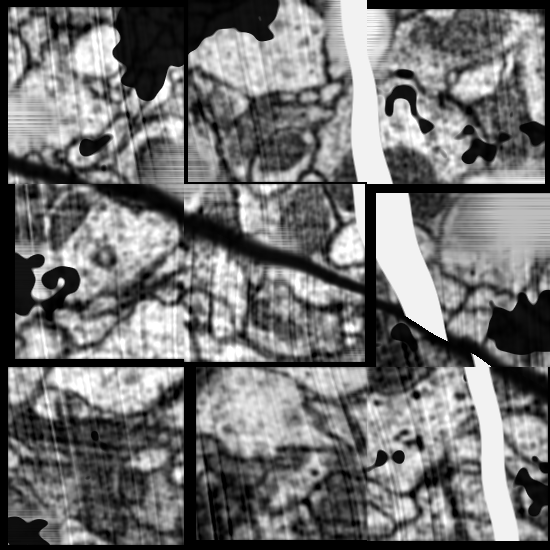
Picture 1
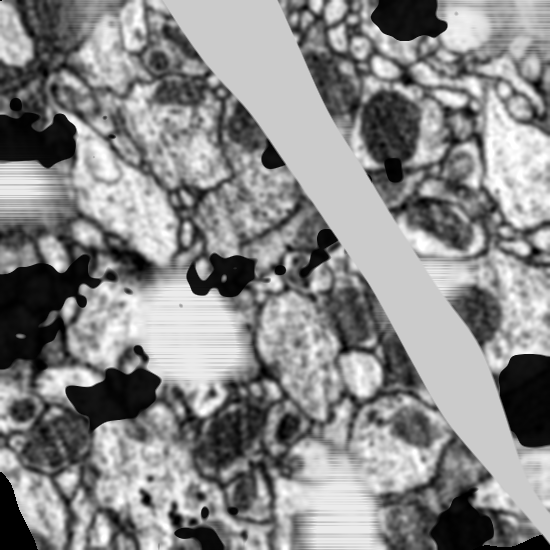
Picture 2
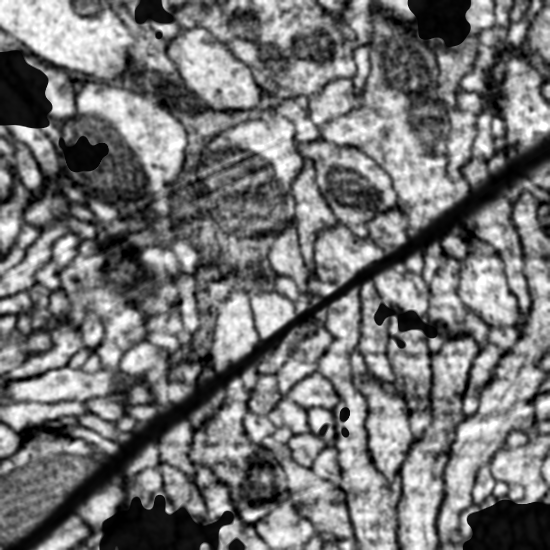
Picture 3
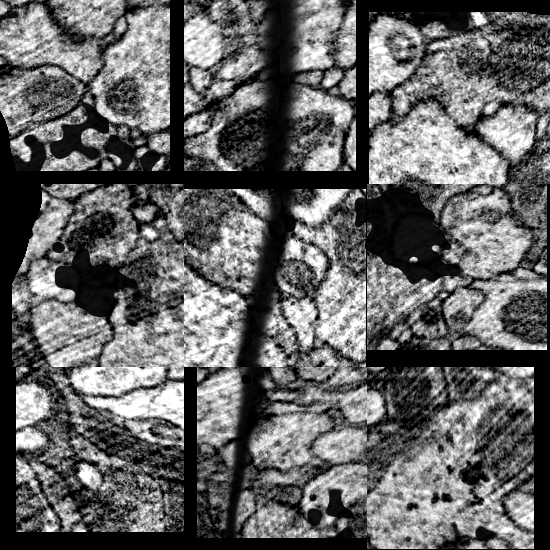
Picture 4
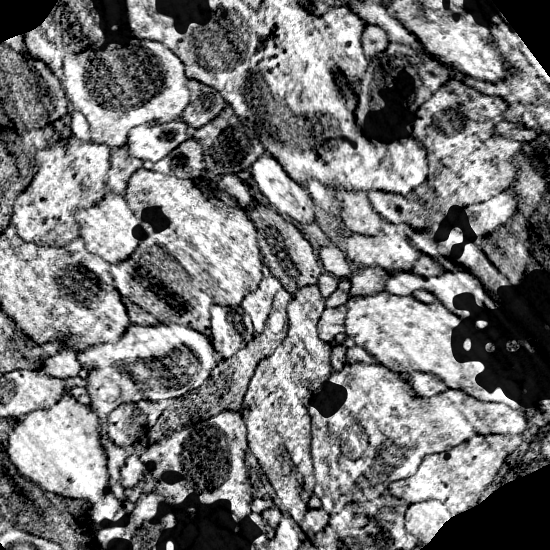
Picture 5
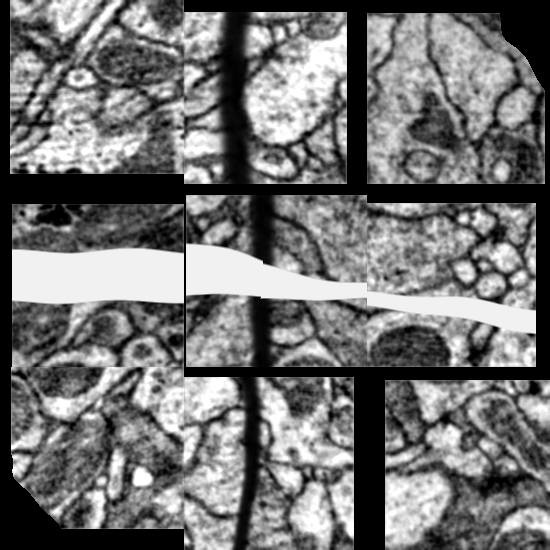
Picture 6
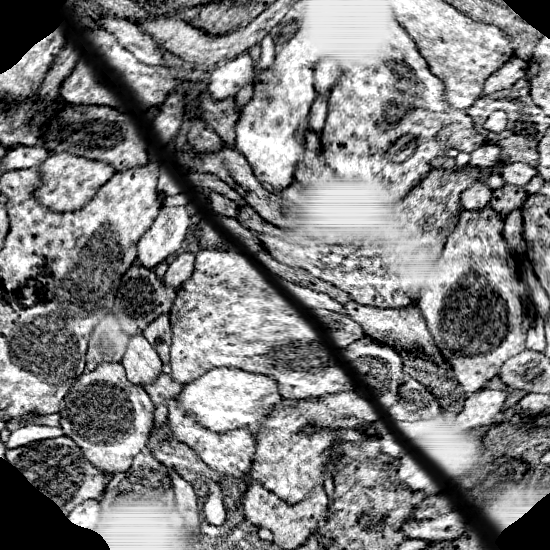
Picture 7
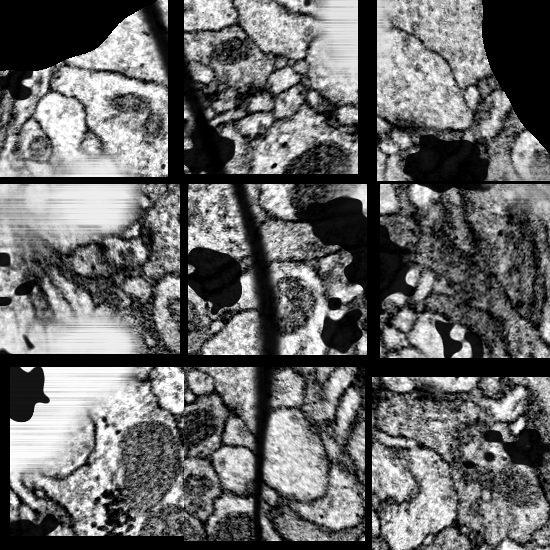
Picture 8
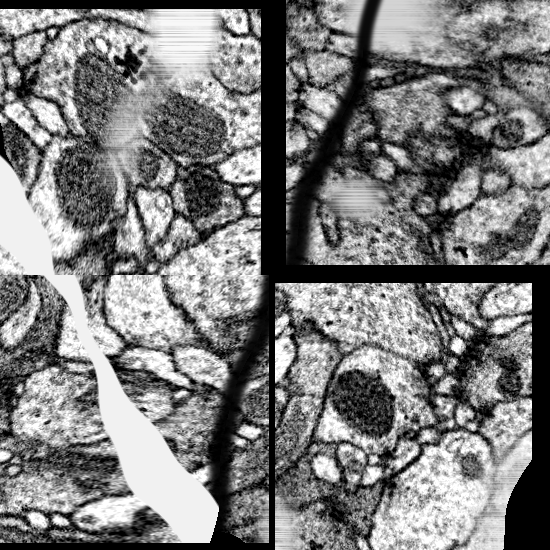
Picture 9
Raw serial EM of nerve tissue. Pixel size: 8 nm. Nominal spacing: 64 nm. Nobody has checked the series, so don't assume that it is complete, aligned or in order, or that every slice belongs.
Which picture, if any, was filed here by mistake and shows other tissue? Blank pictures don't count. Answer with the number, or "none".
3

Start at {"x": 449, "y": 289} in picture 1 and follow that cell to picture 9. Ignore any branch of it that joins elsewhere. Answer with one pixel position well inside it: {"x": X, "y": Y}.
{"x": 128, "y": 233}

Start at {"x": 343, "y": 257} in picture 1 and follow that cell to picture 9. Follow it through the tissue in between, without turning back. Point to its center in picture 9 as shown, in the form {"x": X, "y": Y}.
{"x": 134, "y": 299}

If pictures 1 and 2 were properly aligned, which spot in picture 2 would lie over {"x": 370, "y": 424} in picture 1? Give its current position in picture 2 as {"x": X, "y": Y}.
{"x": 154, "y": 448}

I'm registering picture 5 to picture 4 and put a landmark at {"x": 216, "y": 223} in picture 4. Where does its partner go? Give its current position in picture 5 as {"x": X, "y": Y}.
{"x": 269, "y": 459}

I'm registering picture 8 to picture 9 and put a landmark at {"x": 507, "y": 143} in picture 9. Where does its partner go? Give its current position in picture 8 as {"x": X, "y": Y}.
{"x": 48, "y": 146}

